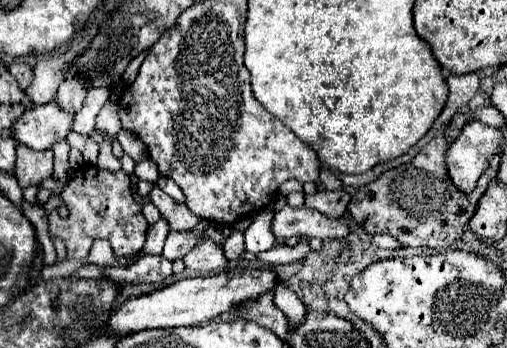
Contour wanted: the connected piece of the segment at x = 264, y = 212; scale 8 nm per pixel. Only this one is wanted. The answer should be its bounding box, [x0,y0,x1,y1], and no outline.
[245,209,275,253]

